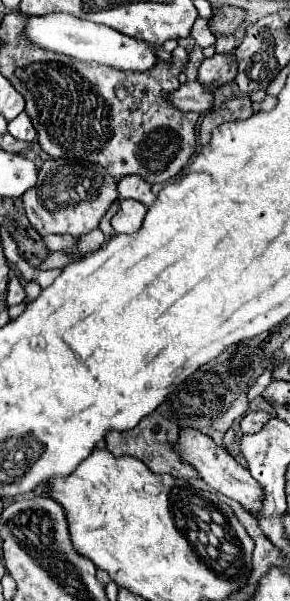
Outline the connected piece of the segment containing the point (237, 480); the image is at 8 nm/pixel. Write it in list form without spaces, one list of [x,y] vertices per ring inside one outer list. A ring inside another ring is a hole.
[[[184,428],[180,432],[180,442],[176,444],[176,450],[180,452],[180,456],[188,464],[192,464],[198,470],[198,474],[202,476],[202,480],[208,486],[212,486],[220,494],[236,500],[238,504],[242,504],[242,508],[246,508],[252,516],[256,516],[256,510],[260,510],[260,498],[264,498],[264,492],[260,490],[260,484],[222,446],[214,444],[214,440],[210,436],[202,434],[200,430],[194,430],[194,428]]]

